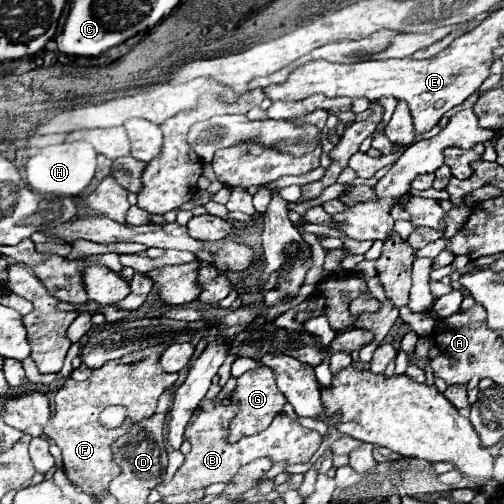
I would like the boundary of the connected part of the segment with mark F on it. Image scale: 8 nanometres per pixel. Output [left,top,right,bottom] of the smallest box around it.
[43,346,177,500]

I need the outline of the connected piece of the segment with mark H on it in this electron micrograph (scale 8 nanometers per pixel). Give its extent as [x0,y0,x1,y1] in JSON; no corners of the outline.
[25,142,97,196]

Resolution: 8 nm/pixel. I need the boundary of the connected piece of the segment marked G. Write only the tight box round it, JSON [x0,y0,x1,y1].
[227,366,287,442]

